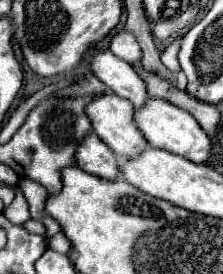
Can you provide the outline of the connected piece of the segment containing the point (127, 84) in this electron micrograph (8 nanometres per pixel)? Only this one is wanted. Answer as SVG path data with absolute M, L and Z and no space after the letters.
M101 51L91 61L91 73L99 77L115 95L129 99L135 107L143 107L147 101L147 85L139 77L139 73L127 65L125 61L119 61L111 51Z

